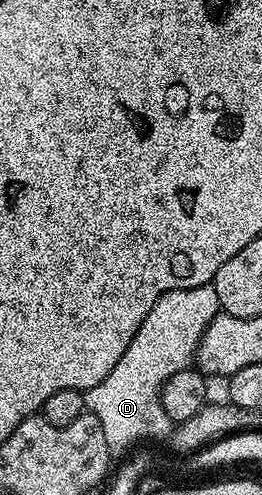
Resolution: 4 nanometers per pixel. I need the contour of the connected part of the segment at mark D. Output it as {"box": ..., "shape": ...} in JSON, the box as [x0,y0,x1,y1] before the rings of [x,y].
{"box":[83,285,221,455],"shape":[[[215,285],[178,288],[166,292],[156,301],[154,308],[150,308],[146,320],[142,320],[138,332],[134,332],[134,340],[130,340],[130,348],[122,352],[122,360],[114,364],[110,376],[106,376],[106,380],[102,380],[94,388],[83,391],[87,413],[98,416],[98,424],[102,424],[106,444],[113,455],[120,454],[123,450],[146,441],[147,438],[167,439],[171,435],[174,424],[170,416],[166,416],[166,408],[162,408],[160,390],[166,384],[166,380],[174,376],[174,372],[182,372],[193,365],[200,338],[206,332],[210,320],[214,320],[214,316],[218,313],[221,313],[221,309]]]}

